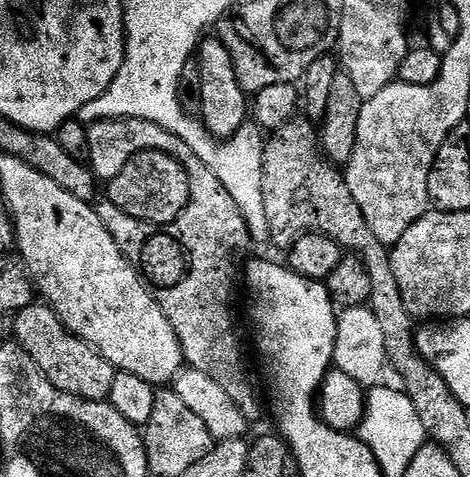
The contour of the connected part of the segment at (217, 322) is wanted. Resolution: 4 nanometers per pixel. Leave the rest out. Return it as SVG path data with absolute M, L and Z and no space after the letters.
M205 166L197 167L189 169L193 184L190 204L171 224L138 221L109 200L97 205L96 211L104 226L108 226L112 238L116 238L122 247L122 253L130 257L131 264L156 293L158 305L182 339L189 367L199 368L220 382L247 419L254 420L262 408L246 369L246 352L242 349L238 324L234 321L234 291L238 284L240 288L242 255L252 247L251 234L245 214L220 178Z

